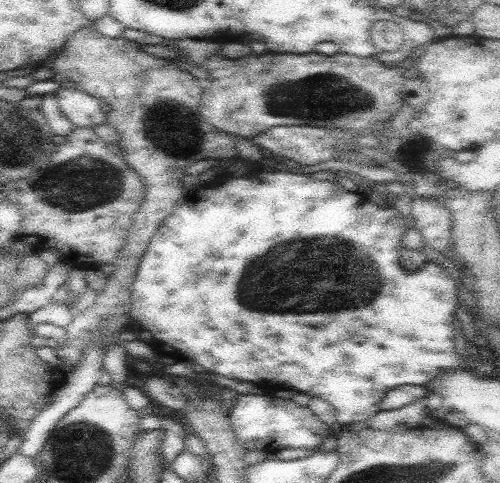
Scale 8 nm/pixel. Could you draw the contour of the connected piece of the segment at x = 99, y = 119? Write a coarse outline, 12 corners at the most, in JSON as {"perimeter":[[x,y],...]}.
{"perimeter":[[56,88],[58,107],[78,128],[108,124],[108,110],[82,89]]}

